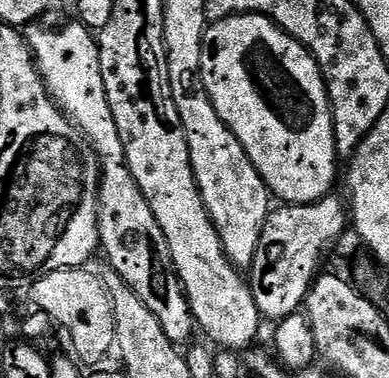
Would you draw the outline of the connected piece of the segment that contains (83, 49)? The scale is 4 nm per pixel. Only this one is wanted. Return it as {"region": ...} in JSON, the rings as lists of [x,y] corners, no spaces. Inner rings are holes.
{"region":[[[72,21],[68,27],[59,27],[56,31],[51,27],[39,26],[43,25],[28,26],[25,31],[27,46],[31,48],[31,53],[35,57],[35,66],[39,69],[39,76],[43,79],[43,84],[46,85],[51,98],[63,108],[71,122],[86,135],[88,143],[99,157],[101,168],[99,241],[102,254],[107,254],[106,262],[127,282],[129,289],[133,289],[133,293],[137,293],[137,297],[141,297],[141,301],[145,301],[145,305],[149,305],[153,317],[157,317],[157,321],[161,321],[161,329],[165,329],[165,337],[169,337],[169,341],[176,345],[184,345],[183,343],[187,342],[190,344],[192,342],[190,339],[197,335],[195,317],[191,312],[187,295],[183,292],[183,282],[180,281],[175,266],[171,264],[171,254],[169,245],[165,241],[165,233],[161,233],[161,225],[157,225],[157,217],[153,217],[153,209],[149,209],[127,164],[121,133],[115,124],[113,109],[109,105],[105,93],[105,81],[101,77],[99,44],[96,36],[78,21]]]}

